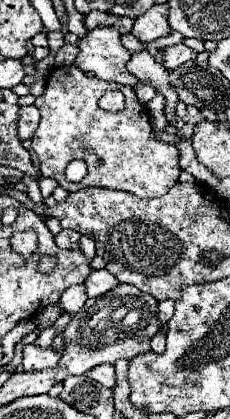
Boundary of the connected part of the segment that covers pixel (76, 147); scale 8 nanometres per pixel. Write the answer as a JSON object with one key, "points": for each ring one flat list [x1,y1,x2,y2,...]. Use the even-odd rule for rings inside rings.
{"points":[[57,66,51,70,45,92,35,100,35,106,41,112,41,120,31,138,31,148,39,158,41,174,55,178,61,188,69,192,81,188,107,188,131,192,139,198,157,198,177,184,181,174,179,150,173,144,157,140,149,112,137,100,131,86,87,78,77,66],[107,90,119,90,125,94,125,110,113,114,97,106],[77,158,87,162,89,174,79,184,73,184,65,178,65,168]]}

